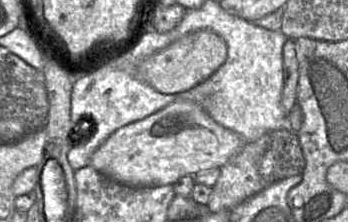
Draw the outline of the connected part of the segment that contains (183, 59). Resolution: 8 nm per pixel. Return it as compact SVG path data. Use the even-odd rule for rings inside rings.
M198 30L142 61L136 69L136 76L160 93L180 93L206 80L223 65L226 59L227 45L224 39L210 30Z

